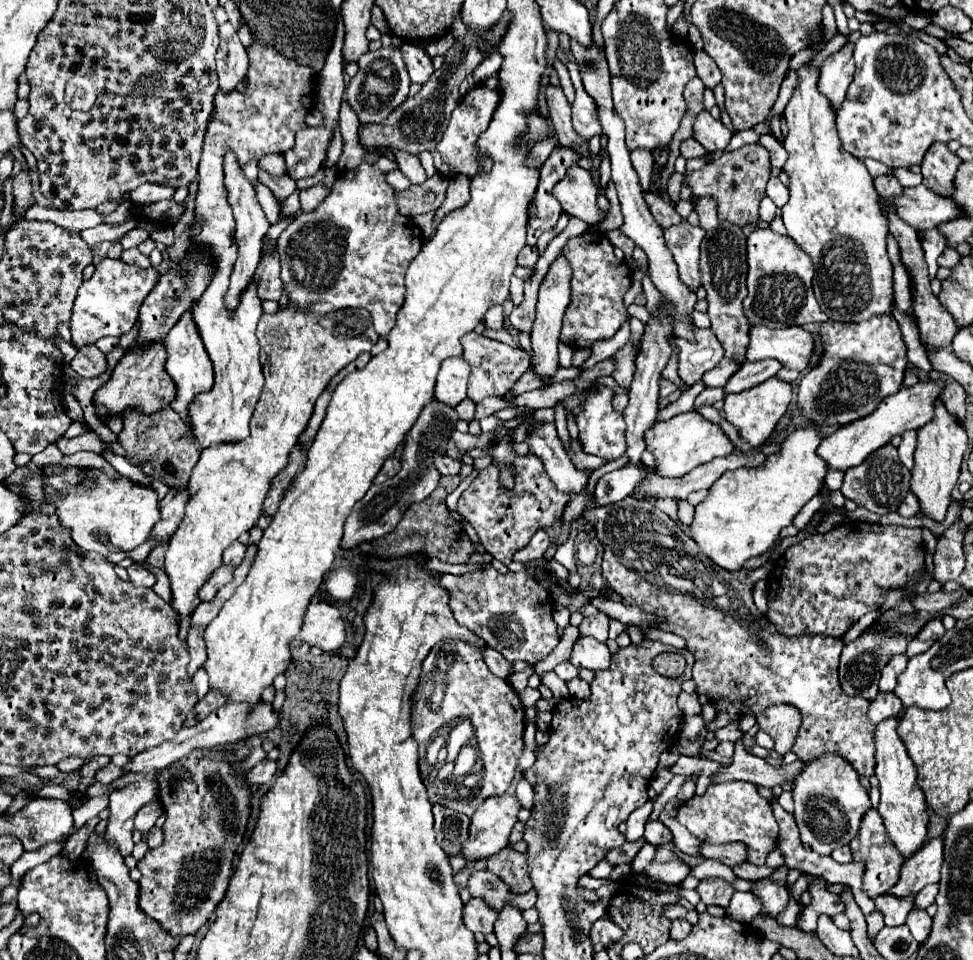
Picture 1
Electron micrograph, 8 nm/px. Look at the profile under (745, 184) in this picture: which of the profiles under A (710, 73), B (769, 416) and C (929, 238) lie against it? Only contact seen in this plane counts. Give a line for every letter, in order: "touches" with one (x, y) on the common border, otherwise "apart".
A: apart
B: apart
C: apart

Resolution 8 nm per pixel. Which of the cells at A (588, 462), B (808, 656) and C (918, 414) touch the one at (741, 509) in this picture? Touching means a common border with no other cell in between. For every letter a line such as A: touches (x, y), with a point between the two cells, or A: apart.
A: apart
B: touches (710, 559)
C: touches (819, 455)

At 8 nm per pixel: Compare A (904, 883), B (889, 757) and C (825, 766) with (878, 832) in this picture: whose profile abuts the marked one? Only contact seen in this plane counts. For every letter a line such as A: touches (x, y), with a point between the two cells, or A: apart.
A: touches (898, 877)
B: touches (887, 835)
C: touches (859, 825)

